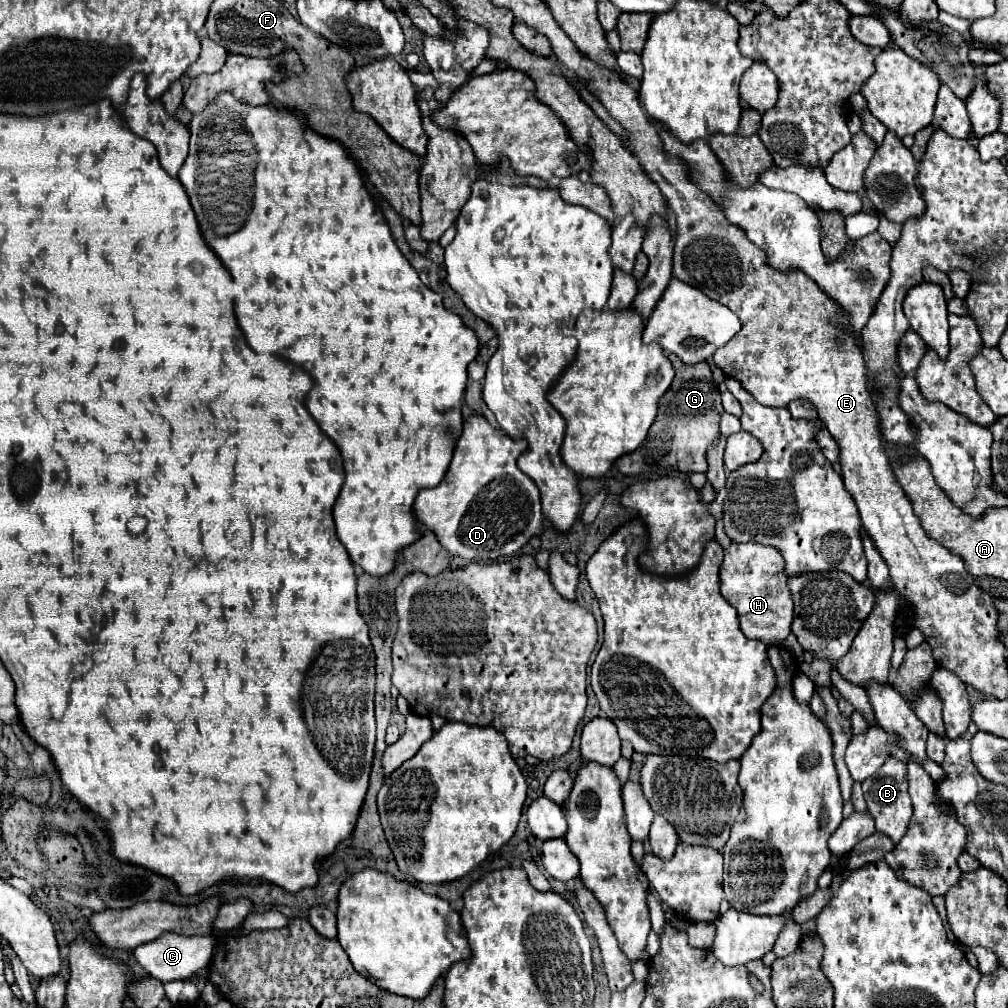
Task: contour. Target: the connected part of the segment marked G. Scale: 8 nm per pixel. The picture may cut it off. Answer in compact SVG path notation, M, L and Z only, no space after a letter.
M668 355L668 359L674 365L676 377L658 403L658 415L642 447L614 463L614 467L624 475L642 475L646 471L660 473L666 469L676 469L686 477L692 473L706 473L708 447L714 441L720 441L720 415L724 409L720 403L720 389L712 379L710 365L706 361L698 365L686 365L676 355Z

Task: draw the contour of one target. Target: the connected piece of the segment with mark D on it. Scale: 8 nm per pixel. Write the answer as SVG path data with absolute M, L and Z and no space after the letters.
M468 415L464 419L462 435L456 441L450 467L438 487L422 489L414 501L414 515L426 529L430 529L438 543L456 557L466 561L496 561L500 557L514 555L532 537L544 533L544 515L540 505L540 491L518 467L516 459L526 451L524 439L510 439L508 435L494 429L484 417Z

